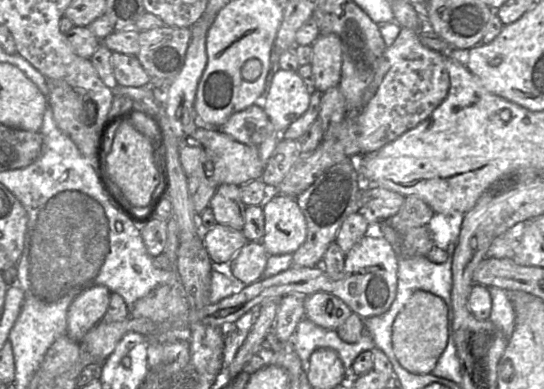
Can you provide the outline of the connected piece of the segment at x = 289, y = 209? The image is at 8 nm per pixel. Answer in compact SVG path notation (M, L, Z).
M271 192L262 204L264 213L264 235L261 243L269 255L293 254L305 241L307 224L295 197Z

